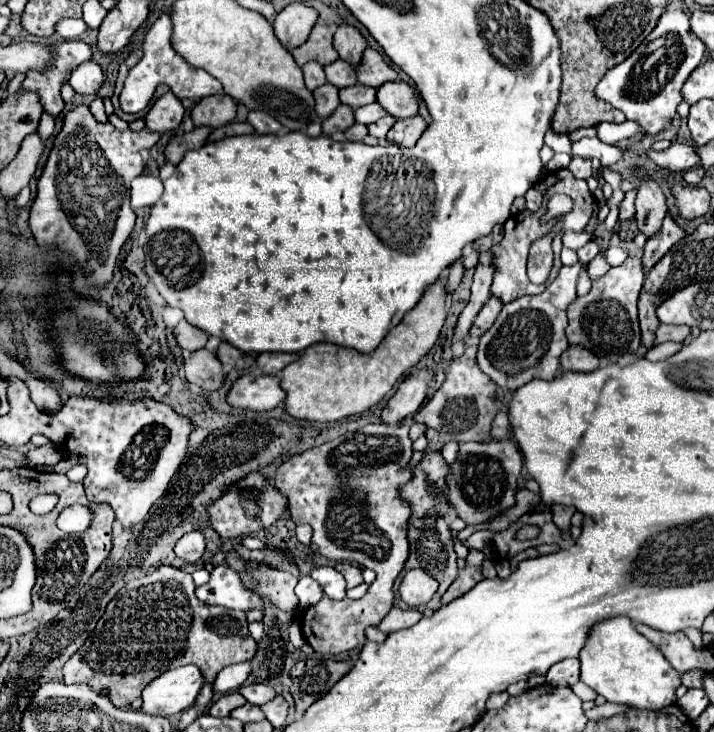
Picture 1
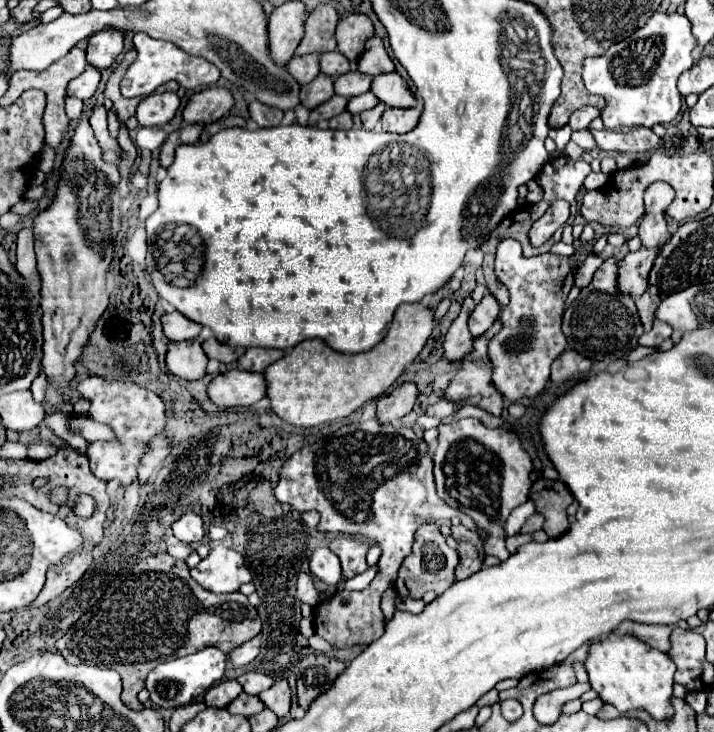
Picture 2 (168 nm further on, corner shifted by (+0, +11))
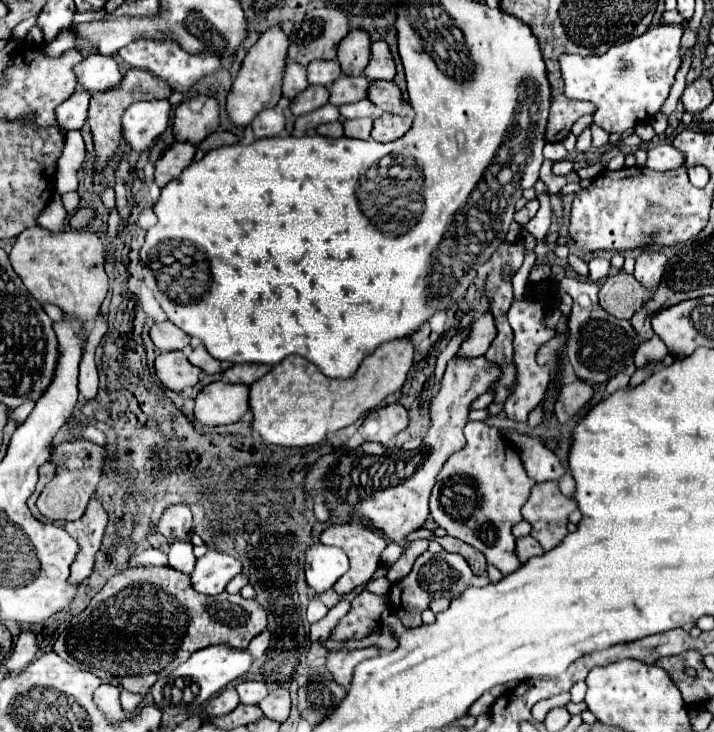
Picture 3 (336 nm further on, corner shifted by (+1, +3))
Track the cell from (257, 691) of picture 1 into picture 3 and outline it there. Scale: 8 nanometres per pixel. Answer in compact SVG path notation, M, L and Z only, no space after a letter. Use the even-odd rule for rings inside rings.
M255 680L239 682L235 690L237 690L243 704L259 704L269 694L265 682L255 682Z

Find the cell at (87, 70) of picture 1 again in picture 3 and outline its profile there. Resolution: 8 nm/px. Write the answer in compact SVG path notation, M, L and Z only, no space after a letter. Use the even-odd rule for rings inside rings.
M79 86L63 104L57 106L55 114L57 114L59 126L65 130L79 130L87 118L89 100L91 100L91 92Z

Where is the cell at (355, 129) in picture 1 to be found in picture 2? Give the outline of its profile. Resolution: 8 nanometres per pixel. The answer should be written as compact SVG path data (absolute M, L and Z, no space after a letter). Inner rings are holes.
M342 112L340 116L336 116L336 118L330 118L328 120L328 126L330 128L342 128L342 130L350 130L352 128L352 114L350 112Z

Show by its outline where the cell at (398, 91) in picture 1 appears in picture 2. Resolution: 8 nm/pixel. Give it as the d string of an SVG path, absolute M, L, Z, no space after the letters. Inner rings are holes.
M378 74L372 78L372 86L370 92L374 92L374 96L384 102L386 106L394 106L394 108L410 108L416 104L414 94L408 88L408 82L396 74Z

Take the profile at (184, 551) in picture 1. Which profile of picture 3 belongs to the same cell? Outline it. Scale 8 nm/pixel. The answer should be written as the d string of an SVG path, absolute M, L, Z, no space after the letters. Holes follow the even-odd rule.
M171 504L157 522L159 532L171 540L185 540L193 530L193 518L187 504Z

